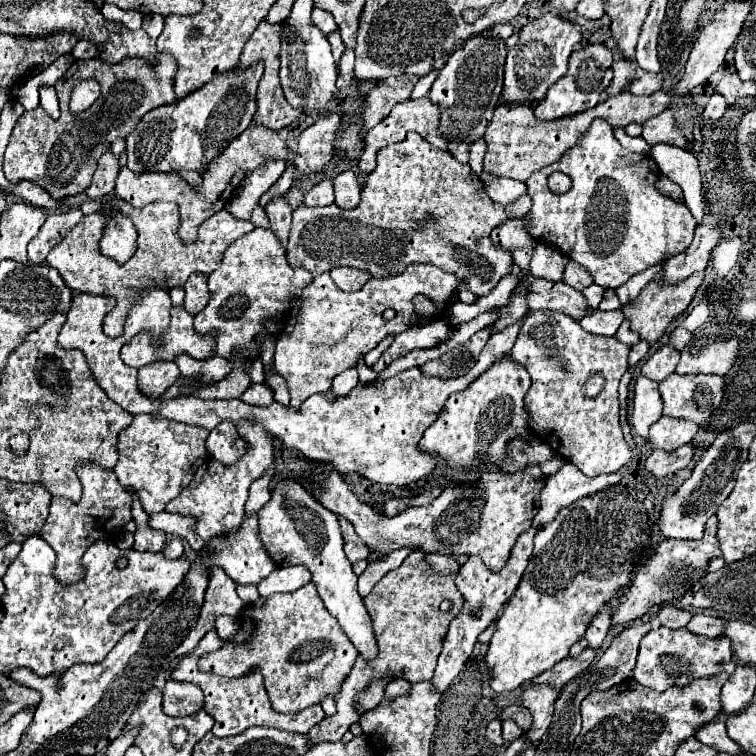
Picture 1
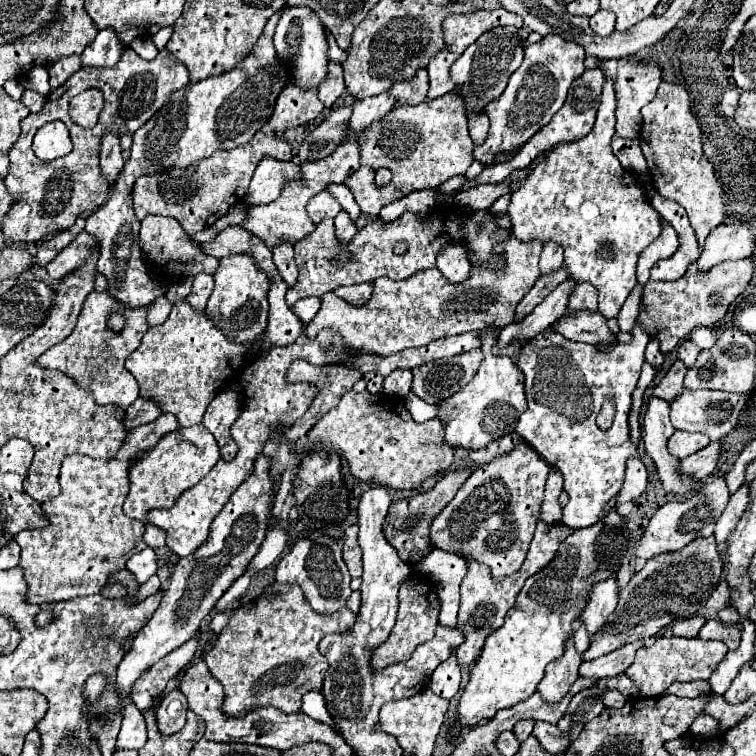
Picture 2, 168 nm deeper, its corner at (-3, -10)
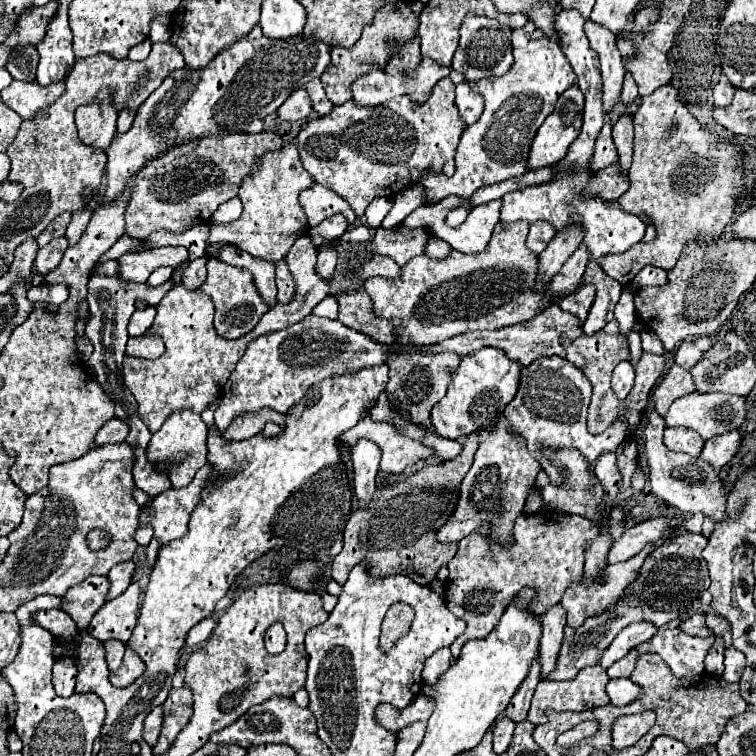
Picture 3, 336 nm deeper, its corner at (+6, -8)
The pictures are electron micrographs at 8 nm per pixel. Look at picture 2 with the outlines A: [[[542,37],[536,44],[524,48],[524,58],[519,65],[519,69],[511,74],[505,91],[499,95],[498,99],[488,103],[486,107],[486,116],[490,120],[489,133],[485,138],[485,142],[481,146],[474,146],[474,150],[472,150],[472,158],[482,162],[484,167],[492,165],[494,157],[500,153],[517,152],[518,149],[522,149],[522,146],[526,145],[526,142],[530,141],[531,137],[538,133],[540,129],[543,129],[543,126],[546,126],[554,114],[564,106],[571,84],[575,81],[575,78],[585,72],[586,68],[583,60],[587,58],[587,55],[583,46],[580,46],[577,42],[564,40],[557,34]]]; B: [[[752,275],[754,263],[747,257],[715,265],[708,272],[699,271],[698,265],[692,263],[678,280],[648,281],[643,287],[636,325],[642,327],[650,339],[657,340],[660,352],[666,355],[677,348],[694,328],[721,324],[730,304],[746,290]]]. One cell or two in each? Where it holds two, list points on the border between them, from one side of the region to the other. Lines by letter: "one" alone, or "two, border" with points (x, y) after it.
A: one
B: one

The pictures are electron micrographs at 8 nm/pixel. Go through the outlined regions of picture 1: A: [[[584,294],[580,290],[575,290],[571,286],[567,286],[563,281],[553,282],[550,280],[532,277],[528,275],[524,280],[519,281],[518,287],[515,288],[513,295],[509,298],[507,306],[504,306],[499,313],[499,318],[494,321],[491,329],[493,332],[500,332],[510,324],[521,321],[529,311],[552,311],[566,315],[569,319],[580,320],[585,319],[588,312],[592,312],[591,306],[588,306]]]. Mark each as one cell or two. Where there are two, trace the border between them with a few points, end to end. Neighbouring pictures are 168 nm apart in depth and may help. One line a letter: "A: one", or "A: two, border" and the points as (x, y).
A: two, border (518, 287), (525, 285), (529, 287), (526, 294), (527, 308), (529, 310)

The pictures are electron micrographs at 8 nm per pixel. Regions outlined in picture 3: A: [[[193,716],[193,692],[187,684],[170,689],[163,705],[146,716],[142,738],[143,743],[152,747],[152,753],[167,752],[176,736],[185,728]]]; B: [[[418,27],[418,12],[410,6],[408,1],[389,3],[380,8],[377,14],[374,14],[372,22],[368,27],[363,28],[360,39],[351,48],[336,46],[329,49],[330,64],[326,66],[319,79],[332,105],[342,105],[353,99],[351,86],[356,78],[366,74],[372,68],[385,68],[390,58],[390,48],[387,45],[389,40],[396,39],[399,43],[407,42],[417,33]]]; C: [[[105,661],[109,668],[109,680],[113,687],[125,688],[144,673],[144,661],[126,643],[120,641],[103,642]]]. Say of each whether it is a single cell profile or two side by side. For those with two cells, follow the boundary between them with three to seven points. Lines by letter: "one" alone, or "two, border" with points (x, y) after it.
A: two, border (163, 705), (162, 724), (153, 747)
B: one
C: two, border (125, 643), (120, 665), (109, 672)

